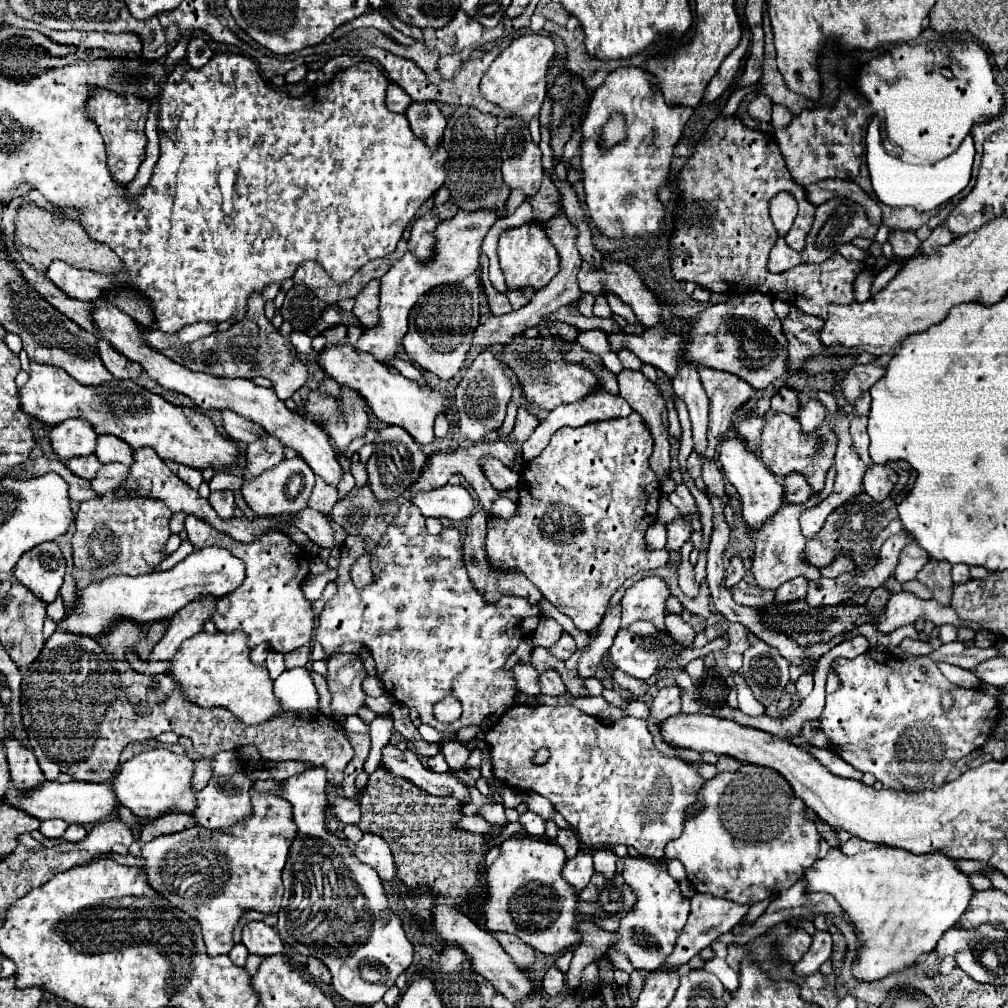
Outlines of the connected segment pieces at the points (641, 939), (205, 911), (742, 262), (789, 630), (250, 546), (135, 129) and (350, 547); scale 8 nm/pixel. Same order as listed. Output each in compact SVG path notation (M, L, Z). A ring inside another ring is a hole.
M625 857L623 861L623 879L635 893L635 905L625 913L619 923L617 943L611 949L627 955L635 969L655 971L667 961L671 949L675 949L675 941L679 937L679 929L683 929L689 915L689 899L683 897L679 883L667 873L665 863L655 863L641 857Z
M251 793L251 803L253 803L253 815L249 821L235 823L233 827L227 829L191 827L181 833L155 837L141 849L141 857L147 859L147 865L143 869L147 873L149 885L153 885L159 895L167 897L171 905L179 907L183 913L199 921L207 953L211 955L221 955L231 951L233 945L231 933L245 909L255 909L261 913L277 913L283 899L281 871L285 867L289 847L297 837L297 825L293 821L291 805L279 797L267 797L267 795L255 797L255 793Z
M717 117L709 125L701 141L697 143L695 153L685 163L679 177L679 189L681 189L681 199L677 201L675 235L671 239L671 251L673 251L671 267L675 271L677 281L691 281L709 291L725 293L725 295L741 295L749 291L759 291L765 295L773 295L775 299L787 301L789 305L801 309L803 313L809 313L821 319L829 315L831 305L849 305L855 301L853 281L855 281L855 275L863 271L867 265L859 261L845 261L839 253L819 265L805 263L783 273L771 273L767 269L769 251L779 239L779 233L769 215L769 201L777 193L787 191L799 203L799 213L793 221L793 227L785 235L785 241L793 251L805 249L805 239L809 235L809 229L813 225L813 215L815 215L815 205L807 201L805 189L795 185L795 181L791 181L791 175L787 173L783 155L779 153L779 145L775 145L773 135L747 127L739 117Z
M877 587L871 597L867 599L865 605L827 605L827 607L811 607L805 599L799 599L799 601L789 601L789 603L777 603L773 601L771 605L763 605L759 607L759 613L761 613L761 619L763 619L763 625L769 627L769 629L775 629L779 633L785 633L787 637L791 637L799 647L807 649L807 647L813 647L813 645L819 645L819 643L829 643L833 637L841 635L843 631L849 631L855 627L857 619L861 615L873 615L871 623L877 625L877 619L885 613L885 607L887 607L887 601L889 601L889 591L885 591L883 587Z
M191 515L185 519L185 531L187 531L187 539L203 549L207 545L217 545L217 547L223 547L227 551L231 551L235 557L239 557L245 567L247 567L247 577L243 581L241 587L235 589L235 593L229 593L227 597L219 597L215 607L217 611L213 613L213 623L219 631L223 633L233 633L233 631L243 631L249 635L249 647L257 647L259 643L267 643L273 651L279 651L279 653L289 653L305 643L311 641L313 637L313 625L315 625L315 615L313 615L313 607L311 607L311 601L305 599L303 591L301 591L301 583L303 579L307 577L309 573L309 551L305 551L303 547L299 547L297 543L293 543L285 533L281 531L267 531L263 533L261 537L253 539L251 543L241 543L241 541L235 541L231 539L231 535L227 533L221 533L217 531L213 525L209 525L207 521L199 521L199 517Z
M99 91L89 101L89 113L91 119L97 121L99 131L103 135L107 147L107 163L109 169L115 173L115 179L119 183L133 181L141 161L145 159L145 143L147 143L145 121L149 107L143 105L143 101L135 101L135 97L115 97L109 91Z
M411 501L399 507L395 519L389 523L385 537L375 549L371 549L375 583L367 589L357 589L351 581L349 571L365 551L365 537L355 535L349 535L341 547L341 563L337 569L339 575L335 579L337 593L325 603L315 625L315 639L323 645L325 655L335 653L343 643L349 641L369 647L387 693L399 703L417 709L419 719L441 733L457 733L463 727L471 725L477 727L485 717L493 713L503 715L513 705L515 695L515 679L509 671L503 669L503 665L519 645L519 639L537 629L539 607L513 593L503 593L497 603L487 603L467 575L461 531L447 527L439 535L427 533L425 517L419 513L419 509L415 509L415 505L411 505ZM445 697L455 697L463 705L463 715L455 723L439 723L433 715L435 703Z

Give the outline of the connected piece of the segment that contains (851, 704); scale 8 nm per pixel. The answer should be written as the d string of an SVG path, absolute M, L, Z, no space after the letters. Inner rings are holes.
M869 649L855 659L835 659L833 669L839 673L841 689L827 695L827 705L819 717L821 731L845 763L875 775L887 789L937 791L959 759L983 747L999 717L999 703L991 695L949 683L927 657L909 661ZM921 667L927 667L927 673ZM945 693L953 697L949 709L941 703Z

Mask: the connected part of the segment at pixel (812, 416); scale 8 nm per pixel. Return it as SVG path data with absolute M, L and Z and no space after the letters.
M809 399L801 409L799 409L799 423L805 435L811 435L817 431L817 427L825 421L827 411L825 405L819 399Z

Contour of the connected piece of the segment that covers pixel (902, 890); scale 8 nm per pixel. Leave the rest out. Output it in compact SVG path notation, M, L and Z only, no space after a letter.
M879 845L879 847L875 847L875 849L867 851L867 853L857 853L857 855L851 855L851 857L849 857L849 855L845 855L839 847L831 847L829 853L827 853L823 859L817 859L811 869L805 869L805 871L803 871L803 879L807 881L807 891L809 891L809 893L813 893L813 891L829 893L829 895L833 895L833 897L837 899L837 903L843 907L845 915L849 917L855 933L859 935L859 939L861 939L861 943L863 943L861 953L859 953L859 957L857 957L857 961L855 961L855 965L853 965L853 975L855 975L857 979L867 979L867 981L871 981L871 979L885 977L885 975L891 973L891 971L899 971L899 969L905 969L905 967L913 965L919 955L929 953L931 949L935 949L939 937L941 937L947 929L951 929L951 927L955 927L955 925L959 923L961 915L967 911L971 899L975 897L975 887L969 883L969 875L963 873L955 863L957 863L957 861L955 861L953 857L949 857L949 855L941 853L941 851L937 851L937 853L927 853L927 855L911 855L911 853L903 851L903 849L891 849L891 847Z

